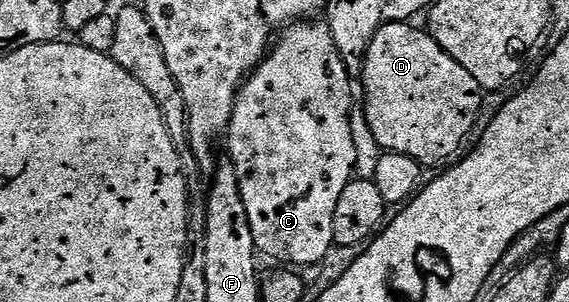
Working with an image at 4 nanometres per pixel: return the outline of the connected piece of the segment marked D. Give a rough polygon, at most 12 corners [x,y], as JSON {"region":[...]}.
{"region":[[412,22],[371,37],[359,82],[382,152],[452,160],[475,77]]}

